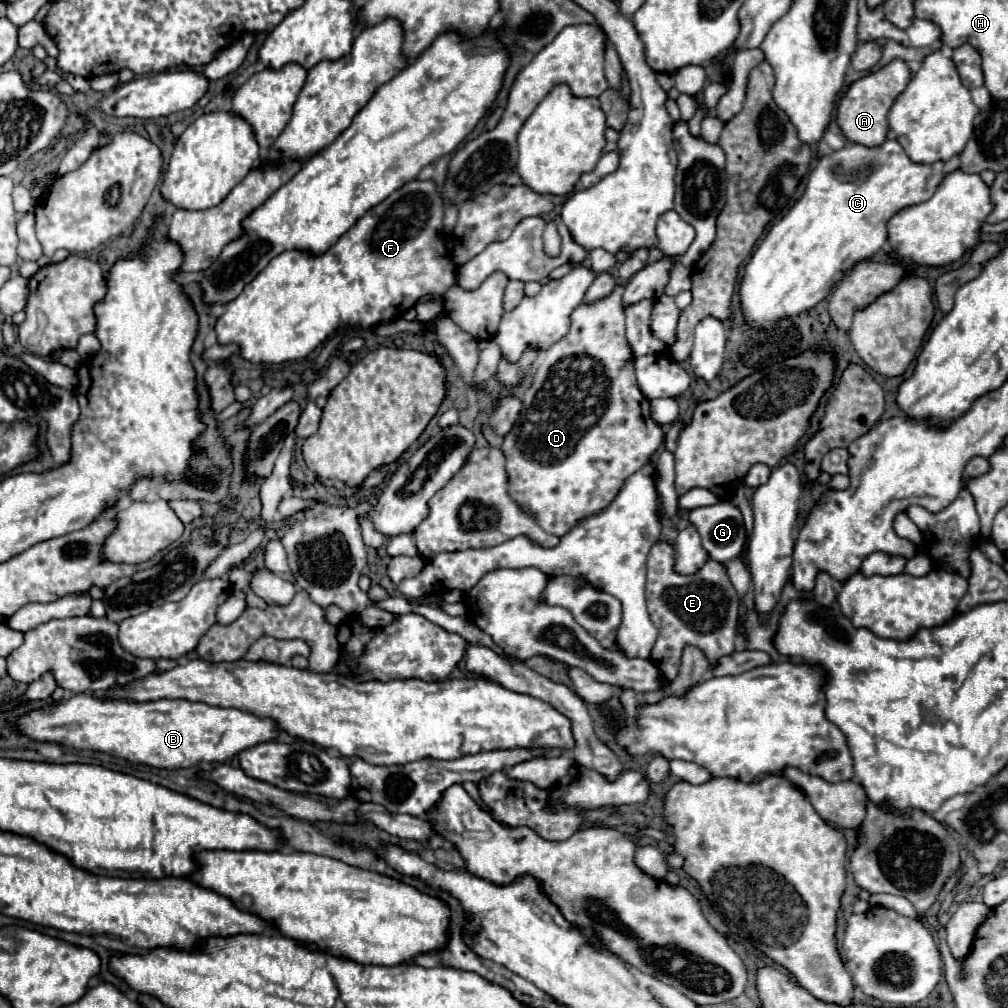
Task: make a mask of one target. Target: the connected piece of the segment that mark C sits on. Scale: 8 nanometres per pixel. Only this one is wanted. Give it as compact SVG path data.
M894 149L886 165L870 169L864 181L840 181L830 159L810 173L804 195L768 231L740 285L740 303L746 321L766 329L774 321L798 315L820 303L828 291L858 261L870 259L888 239L888 219L908 205L928 201L944 179L944 163L914 163L904 149Z

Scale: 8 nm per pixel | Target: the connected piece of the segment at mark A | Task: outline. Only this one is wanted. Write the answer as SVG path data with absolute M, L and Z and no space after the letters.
M894 59L888 65L884 65L882 69L864 75L862 79L854 81L848 91L842 95L838 109L836 109L836 123L842 129L842 133L846 135L848 141L864 145L864 147L878 147L886 141L886 133L888 133L888 121L886 121L886 113L890 109L890 105L896 101L896 97L906 89L908 81L910 81L910 71L906 67L906 63L902 59Z

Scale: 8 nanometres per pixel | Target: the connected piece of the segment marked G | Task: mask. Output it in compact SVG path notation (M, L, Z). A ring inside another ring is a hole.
M724 501L710 507L698 507L690 513L690 521L696 525L702 547L708 551L710 559L726 563L742 553L746 527L740 509L732 503Z

